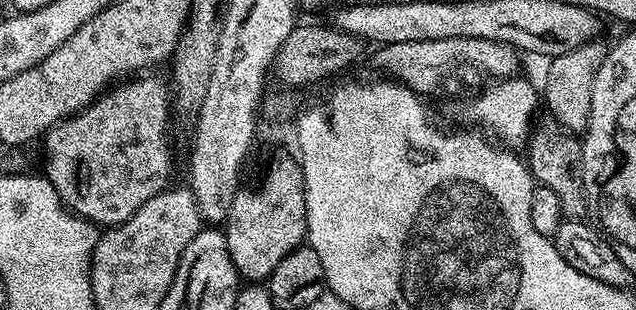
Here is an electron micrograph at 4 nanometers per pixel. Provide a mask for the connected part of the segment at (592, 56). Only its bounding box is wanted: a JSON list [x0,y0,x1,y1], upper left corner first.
[541,39,608,134]

